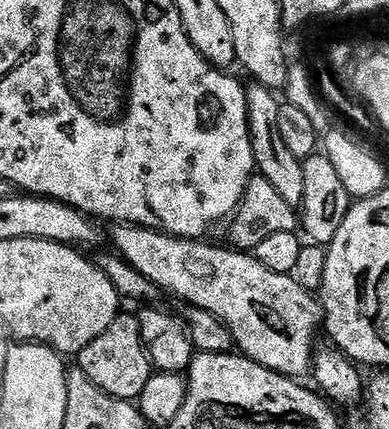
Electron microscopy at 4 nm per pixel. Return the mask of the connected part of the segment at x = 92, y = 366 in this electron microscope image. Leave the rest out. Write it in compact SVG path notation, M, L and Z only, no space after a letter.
M119 314L113 325L109 325L109 329L105 329L105 333L97 337L97 341L89 341L89 345L85 345L85 349L77 356L77 362L78 370L83 371L85 377L93 381L93 385L97 385L97 389L101 389L109 397L128 401L139 400L153 373L151 359L141 341L141 325L134 314Z

